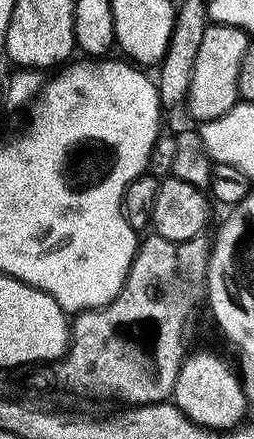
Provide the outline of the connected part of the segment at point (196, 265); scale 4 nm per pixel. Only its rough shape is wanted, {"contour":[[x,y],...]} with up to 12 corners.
{"contour":[[142,239],[76,313],[53,384],[164,404],[207,300],[211,240]]}

